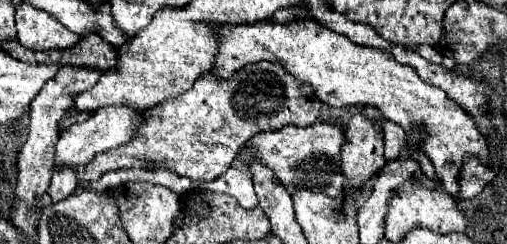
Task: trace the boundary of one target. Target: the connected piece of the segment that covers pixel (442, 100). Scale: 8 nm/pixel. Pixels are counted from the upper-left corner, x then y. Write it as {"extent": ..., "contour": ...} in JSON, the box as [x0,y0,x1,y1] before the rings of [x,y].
{"extent":[211,19,491,199],"contour":[[[299,19],[299,21],[291,21],[291,23],[283,23],[283,25],[263,21],[263,23],[255,23],[255,25],[225,27],[225,29],[221,29],[221,39],[219,41],[221,41],[221,47],[219,47],[219,53],[215,57],[215,67],[211,69],[219,77],[231,77],[237,69],[241,69],[247,63],[283,61],[283,67],[291,75],[299,77],[303,83],[309,83],[315,89],[317,99],[321,99],[323,103],[329,103],[329,105],[335,105],[335,107],[369,105],[369,107],[379,109],[385,119],[391,119],[393,123],[399,123],[405,131],[415,131],[419,127],[419,131],[423,135],[427,135],[421,141],[421,147],[423,147],[425,155],[429,155],[429,159],[433,161],[433,165],[437,169],[437,175],[443,181],[443,189],[453,199],[457,199],[457,195],[459,195],[459,173],[461,173],[465,157],[477,157],[485,165],[491,163],[487,139],[475,127],[473,117],[457,101],[449,99],[443,89],[423,81],[413,67],[397,63],[395,57],[387,51],[367,47],[367,45],[357,45],[351,39],[347,39],[347,35],[339,35],[339,33],[323,27],[323,23],[319,23],[315,19]]]}

